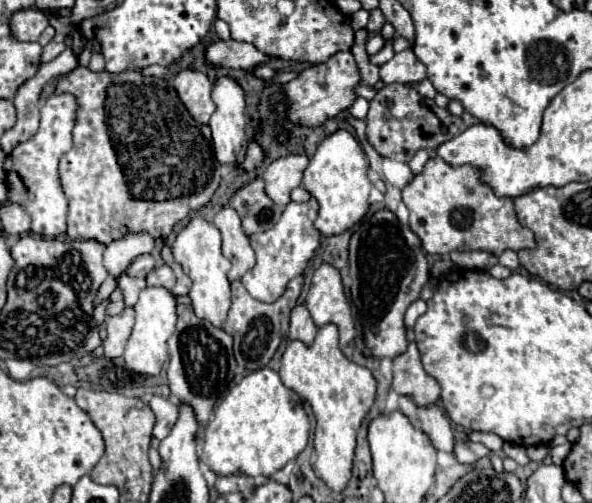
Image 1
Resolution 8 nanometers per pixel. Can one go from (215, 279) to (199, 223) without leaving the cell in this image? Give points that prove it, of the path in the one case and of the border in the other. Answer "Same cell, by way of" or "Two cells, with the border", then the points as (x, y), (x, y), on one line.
Same cell, by way of (209, 274), (194, 257)

